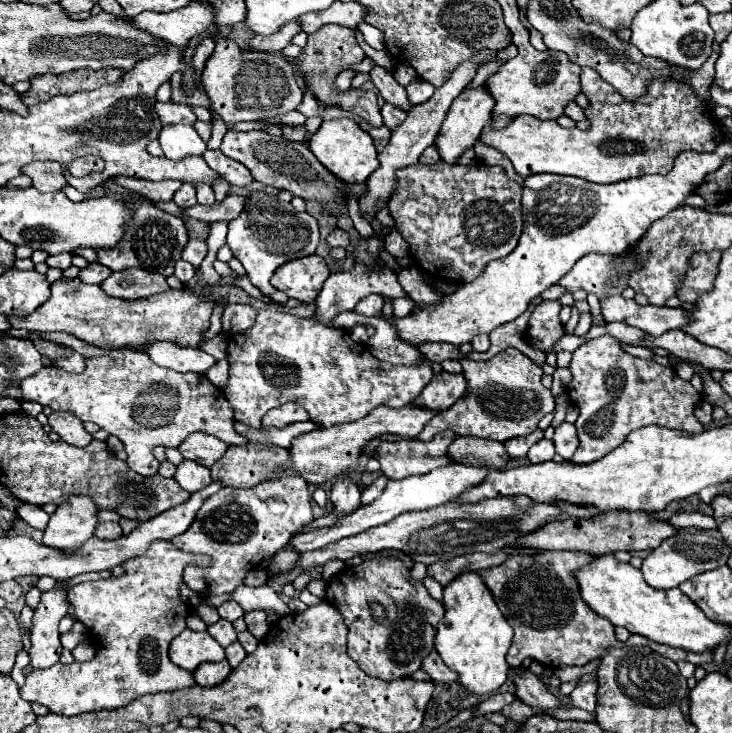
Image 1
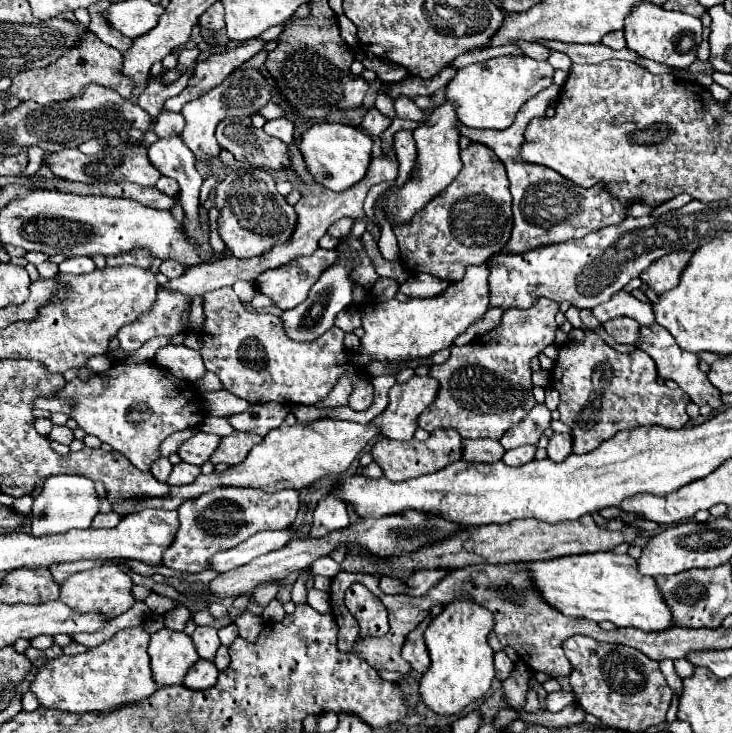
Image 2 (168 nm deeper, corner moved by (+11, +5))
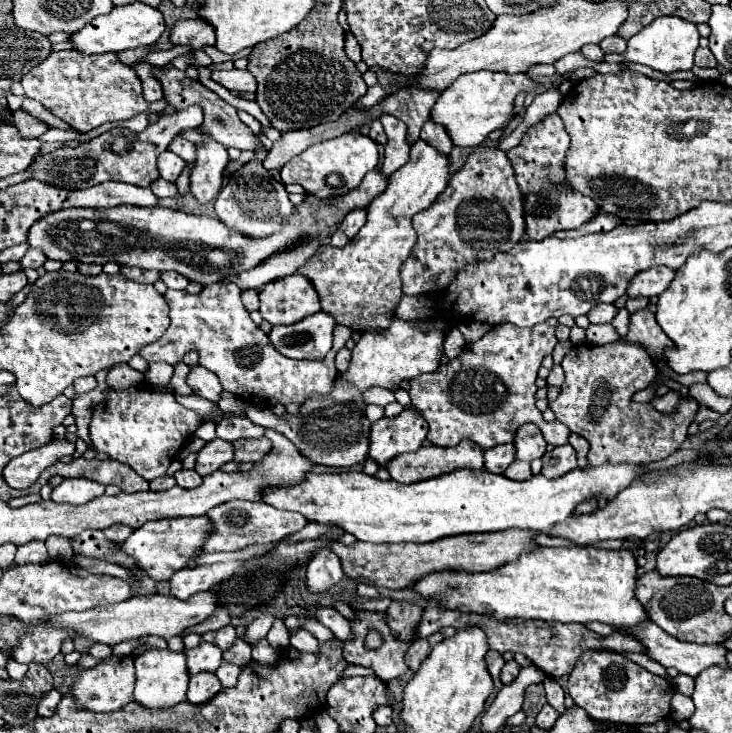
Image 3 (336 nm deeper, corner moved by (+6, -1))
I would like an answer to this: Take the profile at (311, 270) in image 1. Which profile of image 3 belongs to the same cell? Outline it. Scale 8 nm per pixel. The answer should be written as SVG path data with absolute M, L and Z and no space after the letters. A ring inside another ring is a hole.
M298 273L268 283L260 291L260 315L270 325L292 325L316 311L320 311L318 295Z

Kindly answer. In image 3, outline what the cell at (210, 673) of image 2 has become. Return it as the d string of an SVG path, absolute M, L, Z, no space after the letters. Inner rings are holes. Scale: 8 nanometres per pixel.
M196 673L190 677L186 699L192 705L202 705L202 703L210 701L220 689L222 689L222 685L214 673Z

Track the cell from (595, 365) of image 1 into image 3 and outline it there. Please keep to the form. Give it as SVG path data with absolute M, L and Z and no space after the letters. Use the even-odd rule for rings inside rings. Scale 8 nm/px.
M614 341L608 345L574 345L566 357L562 359L562 369L566 373L566 381L560 387L560 393L554 401L548 403L548 407L554 411L556 421L564 423L572 433L584 437L590 443L588 451L588 463L592 467L604 465L604 463L650 463L660 461L672 455L686 439L686 429L692 423L698 403L694 399L680 401L676 413L658 413L650 403L634 403L632 395L644 387L648 387L658 371L654 367L654 359L646 353L646 349L638 347L636 343L624 343Z

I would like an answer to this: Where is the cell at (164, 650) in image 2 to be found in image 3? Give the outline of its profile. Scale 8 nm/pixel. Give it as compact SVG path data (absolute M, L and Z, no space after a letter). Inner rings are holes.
M170 649L146 651L138 659L134 659L136 667L136 687L134 701L148 709L170 709L182 701L186 701L188 689L188 669L184 653L172 653Z

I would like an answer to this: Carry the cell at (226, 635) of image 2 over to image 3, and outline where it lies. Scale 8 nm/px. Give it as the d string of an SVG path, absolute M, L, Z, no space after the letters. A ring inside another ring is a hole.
M238 639L238 641L232 645L232 649L224 653L222 659L224 659L226 663L230 661L230 663L242 667L242 665L246 665L246 663L250 661L250 645L246 645L242 639Z

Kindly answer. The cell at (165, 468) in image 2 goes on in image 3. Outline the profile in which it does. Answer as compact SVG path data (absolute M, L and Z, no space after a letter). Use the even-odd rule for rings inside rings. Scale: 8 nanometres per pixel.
M164 475L164 477L158 477L158 479L150 481L150 491L166 491L166 489L170 489L174 485L176 485L176 479Z

